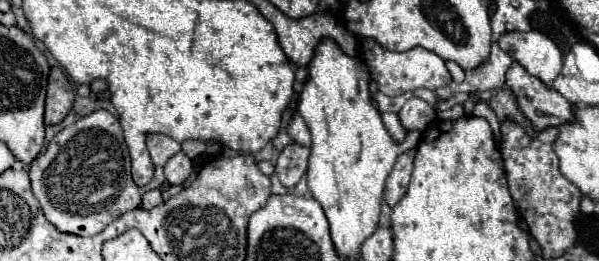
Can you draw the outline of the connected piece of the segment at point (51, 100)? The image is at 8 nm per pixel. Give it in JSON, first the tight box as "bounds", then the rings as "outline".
{"bounds":[46,68,74,124],"outline":[[[52,68],[46,92],[46,124],[60,124],[74,104],[74,90],[62,68]]]}

